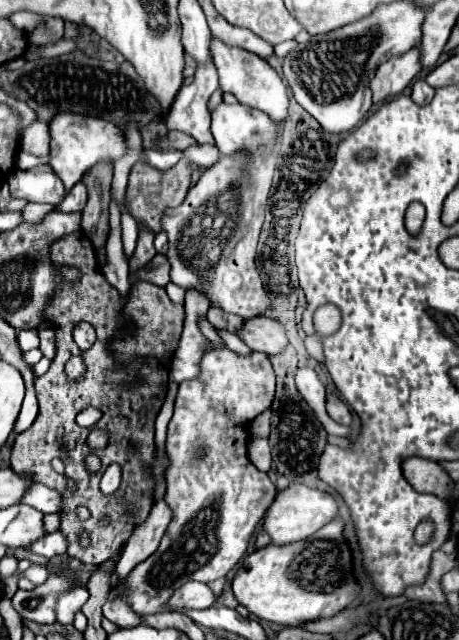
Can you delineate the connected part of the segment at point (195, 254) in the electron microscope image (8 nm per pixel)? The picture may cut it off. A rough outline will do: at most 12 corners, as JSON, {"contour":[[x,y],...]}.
{"contour":[[281,135],[167,209],[171,281],[265,315],[255,253]]}

